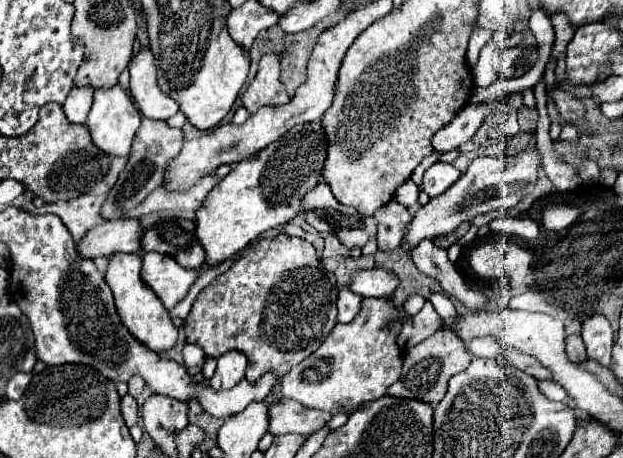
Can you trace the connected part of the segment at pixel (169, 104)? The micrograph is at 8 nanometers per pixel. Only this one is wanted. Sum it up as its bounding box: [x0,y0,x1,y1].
[130,50,180,120]

